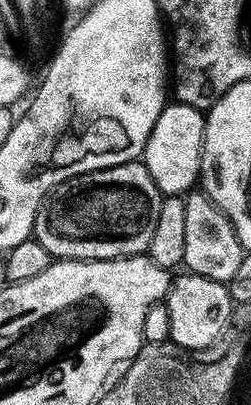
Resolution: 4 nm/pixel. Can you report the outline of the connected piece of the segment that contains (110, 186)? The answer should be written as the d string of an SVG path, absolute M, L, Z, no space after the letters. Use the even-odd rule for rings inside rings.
M141 161L85 174L54 189L48 199L50 226L62 238L82 242L73 257L79 262L107 262L149 255L164 201L156 180Z

